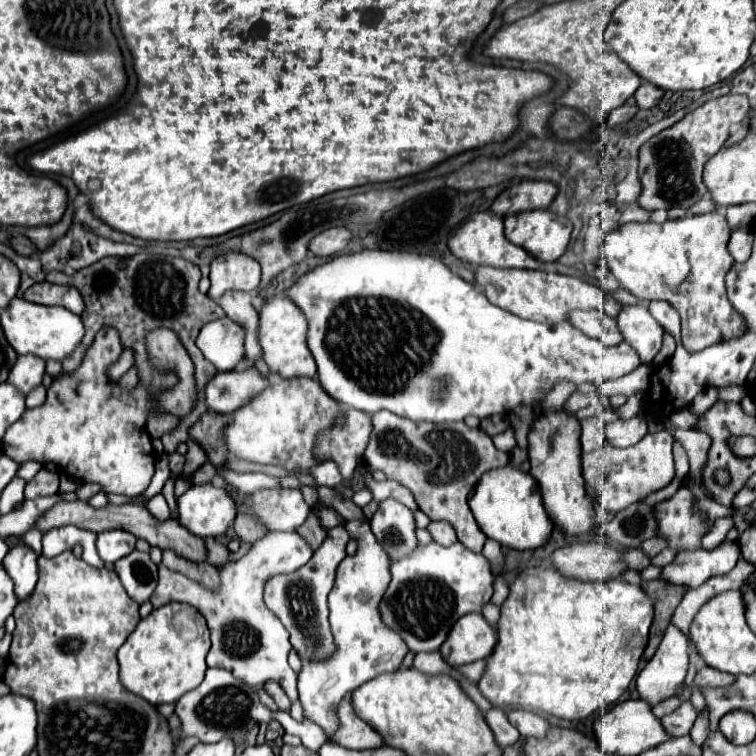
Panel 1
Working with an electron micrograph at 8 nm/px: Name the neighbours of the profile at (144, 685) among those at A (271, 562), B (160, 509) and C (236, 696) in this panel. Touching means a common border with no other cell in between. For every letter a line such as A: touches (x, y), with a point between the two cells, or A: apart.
A: touches (202, 617)
B: apart
C: touches (193, 688)

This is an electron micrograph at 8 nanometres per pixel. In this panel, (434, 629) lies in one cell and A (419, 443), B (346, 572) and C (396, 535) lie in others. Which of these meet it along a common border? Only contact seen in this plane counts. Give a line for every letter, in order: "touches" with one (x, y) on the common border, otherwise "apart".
A: touches (468, 548)
B: touches (380, 612)
C: touches (406, 556)

